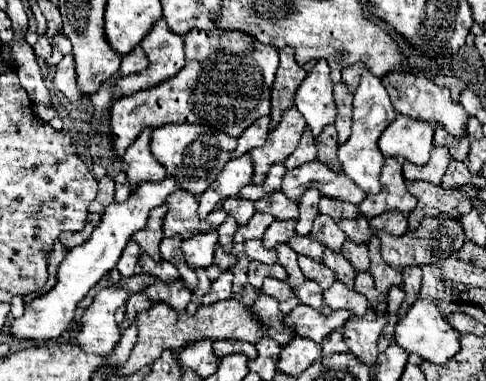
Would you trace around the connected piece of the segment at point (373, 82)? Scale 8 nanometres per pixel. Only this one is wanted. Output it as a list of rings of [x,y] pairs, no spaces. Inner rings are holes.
[[[368,70],[362,74],[360,84],[354,92],[354,116],[352,116],[352,134],[350,138],[338,146],[338,160],[342,166],[342,172],[360,186],[366,194],[378,194],[380,186],[380,168],[384,164],[384,156],[378,150],[378,138],[386,130],[386,126],[394,120],[396,112],[390,104],[390,98],[386,94],[386,88],[382,86],[380,78],[372,76]]]

